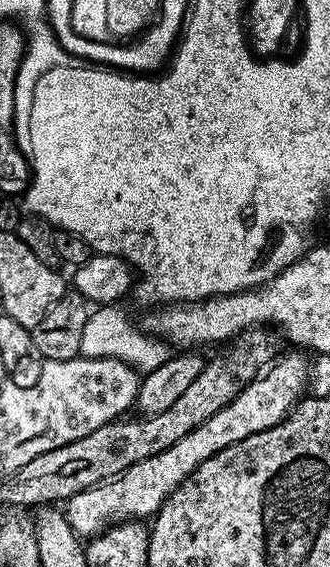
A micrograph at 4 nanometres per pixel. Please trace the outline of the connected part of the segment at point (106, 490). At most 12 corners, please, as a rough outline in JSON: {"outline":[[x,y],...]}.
{"outline":[[280,354],[209,421],[66,500],[98,537],[150,520],[201,461],[291,414],[309,359]]}

